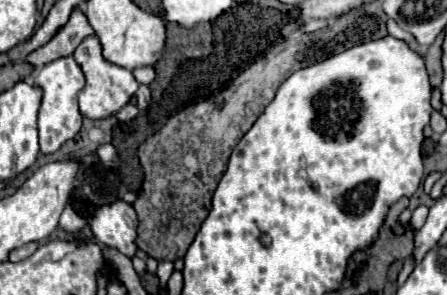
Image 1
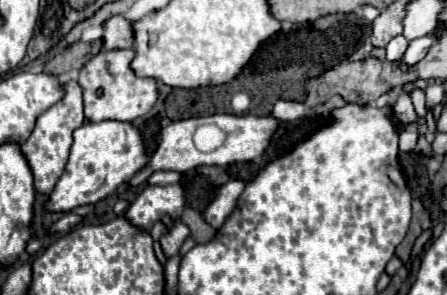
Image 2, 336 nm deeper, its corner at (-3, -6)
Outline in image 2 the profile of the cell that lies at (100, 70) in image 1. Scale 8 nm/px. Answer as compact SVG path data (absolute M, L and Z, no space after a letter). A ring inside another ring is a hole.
M113 49L113 51L101 51L97 53L89 63L83 65L79 71L79 85L83 89L85 99L85 117L89 121L103 121L103 119L115 119L115 121L133 121L141 115L145 115L157 101L157 79L153 77L137 77L133 73L131 59L135 57L133 49ZM97 89L103 89L103 95L97 97Z

